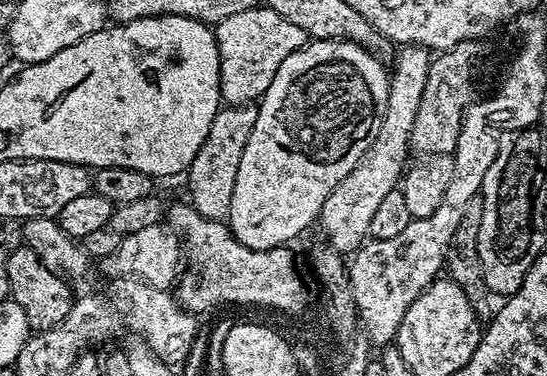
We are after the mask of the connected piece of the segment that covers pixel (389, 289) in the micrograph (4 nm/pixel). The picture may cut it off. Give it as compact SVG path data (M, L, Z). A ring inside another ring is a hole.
M454 180L449 183L439 207L427 218L412 218L407 227L391 239L366 240L352 254L347 265L351 291L354 292L352 308L357 311L355 317L363 333L365 329L369 336L370 346L389 347L396 342L407 309L433 281L442 276L445 269L445 247L462 222L466 206L478 194L476 184L458 183Z

